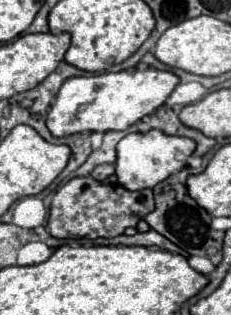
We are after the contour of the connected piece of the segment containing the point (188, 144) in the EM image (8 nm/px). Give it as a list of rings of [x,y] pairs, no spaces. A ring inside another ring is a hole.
[[[151,129],[147,133],[127,133],[117,143],[117,161],[115,161],[115,177],[121,187],[127,191],[139,191],[147,187],[155,187],[175,171],[187,165],[187,157],[195,151],[195,141],[189,137],[167,135],[161,129]]]

